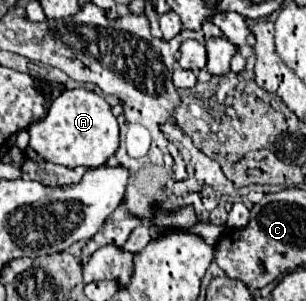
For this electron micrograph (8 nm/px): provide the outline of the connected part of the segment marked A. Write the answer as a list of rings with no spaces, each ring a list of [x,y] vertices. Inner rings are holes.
[[[85,88],[65,90],[53,104],[43,120],[27,128],[31,140],[29,146],[47,162],[67,168],[97,168],[103,166],[119,148],[119,124],[111,112],[111,106]]]

